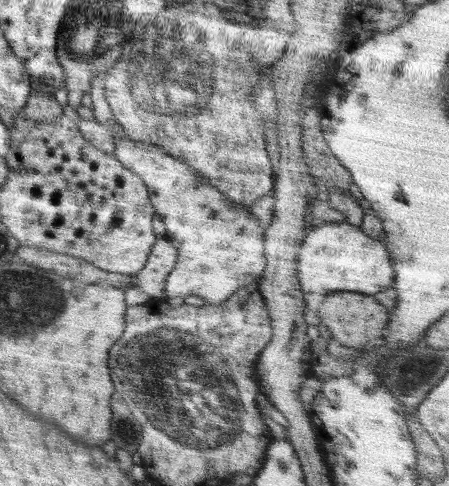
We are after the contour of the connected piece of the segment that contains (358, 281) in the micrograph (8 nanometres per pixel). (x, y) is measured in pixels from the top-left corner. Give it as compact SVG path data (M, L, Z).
M344 221L324 222L308 230L304 245L298 252L298 282L302 292L324 294L336 291L350 291L372 295L376 302L388 310L389 320L398 304L398 291L392 287L394 282L394 263L384 242L373 240L359 226Z

